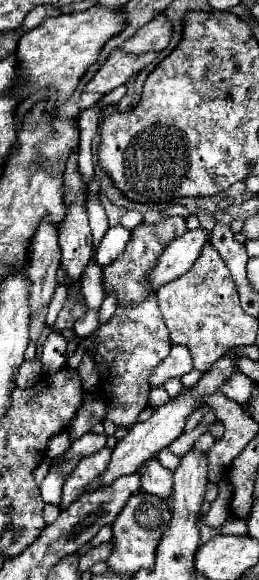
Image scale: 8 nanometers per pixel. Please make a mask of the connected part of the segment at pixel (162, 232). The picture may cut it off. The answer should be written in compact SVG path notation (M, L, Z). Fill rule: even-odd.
M164 217L158 223L140 223L138 227L134 227L132 231L132 239L126 243L124 253L108 267L104 267L104 289L114 291L118 295L118 303L120 305L132 305L138 303L144 295L152 293L152 289L148 289L142 279L148 275L148 271L152 269L152 265L156 265L158 257L162 255L162 251L180 235L186 233L186 219L184 217Z

